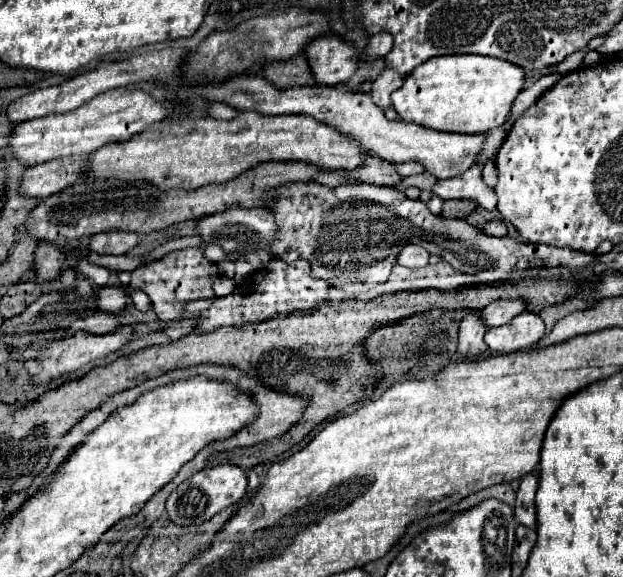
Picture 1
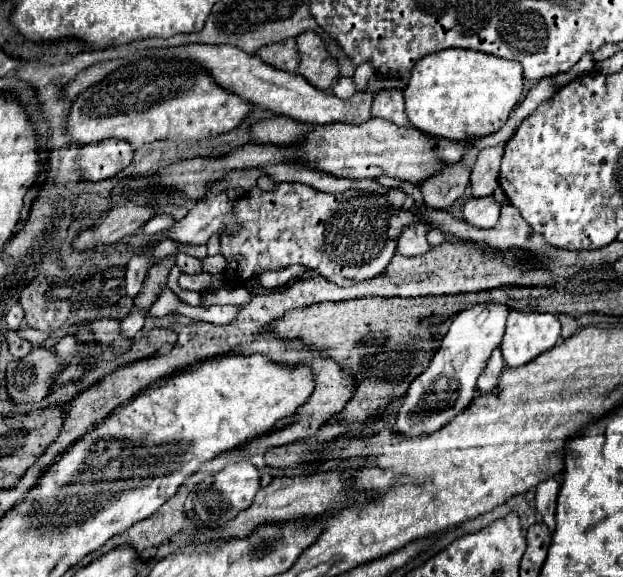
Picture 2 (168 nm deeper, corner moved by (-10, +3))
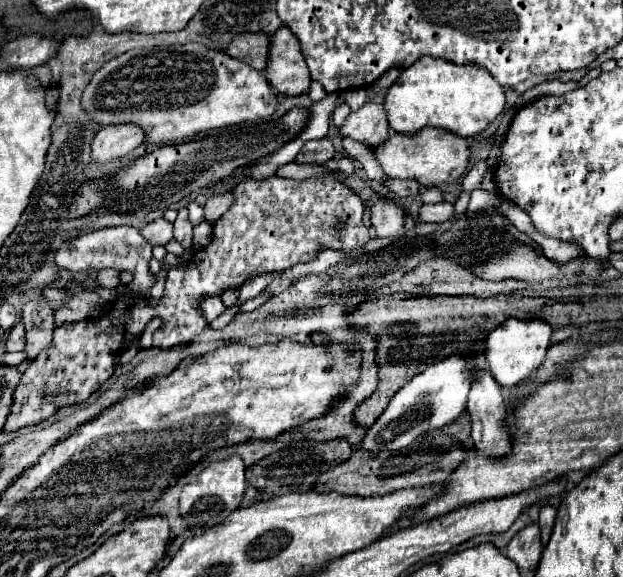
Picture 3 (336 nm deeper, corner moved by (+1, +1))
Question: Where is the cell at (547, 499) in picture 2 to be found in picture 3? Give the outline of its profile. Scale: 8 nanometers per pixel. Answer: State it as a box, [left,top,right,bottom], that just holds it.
[538,504,556,544]

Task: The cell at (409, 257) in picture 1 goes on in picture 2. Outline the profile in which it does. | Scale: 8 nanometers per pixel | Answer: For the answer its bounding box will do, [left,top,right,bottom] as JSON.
[397,222,429,256]

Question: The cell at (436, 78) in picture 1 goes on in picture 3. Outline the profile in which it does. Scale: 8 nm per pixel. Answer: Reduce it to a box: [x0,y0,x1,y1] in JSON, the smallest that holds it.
[384,56,506,138]

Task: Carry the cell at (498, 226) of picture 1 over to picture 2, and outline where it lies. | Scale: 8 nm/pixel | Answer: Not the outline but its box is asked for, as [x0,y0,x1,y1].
[463,194,499,228]

